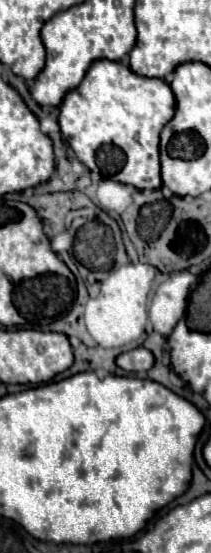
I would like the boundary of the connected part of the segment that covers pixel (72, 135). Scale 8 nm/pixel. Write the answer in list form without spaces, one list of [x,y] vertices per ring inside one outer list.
[[[97,59],[91,63],[81,85],[65,95],[59,107],[59,125],[65,141],[75,151],[77,159],[85,167],[89,167],[93,175],[101,179],[113,177],[113,181],[129,183],[137,189],[159,189],[161,187],[159,133],[165,127],[165,123],[173,117],[173,113],[175,113],[175,95],[163,79],[141,77],[121,61]]]

